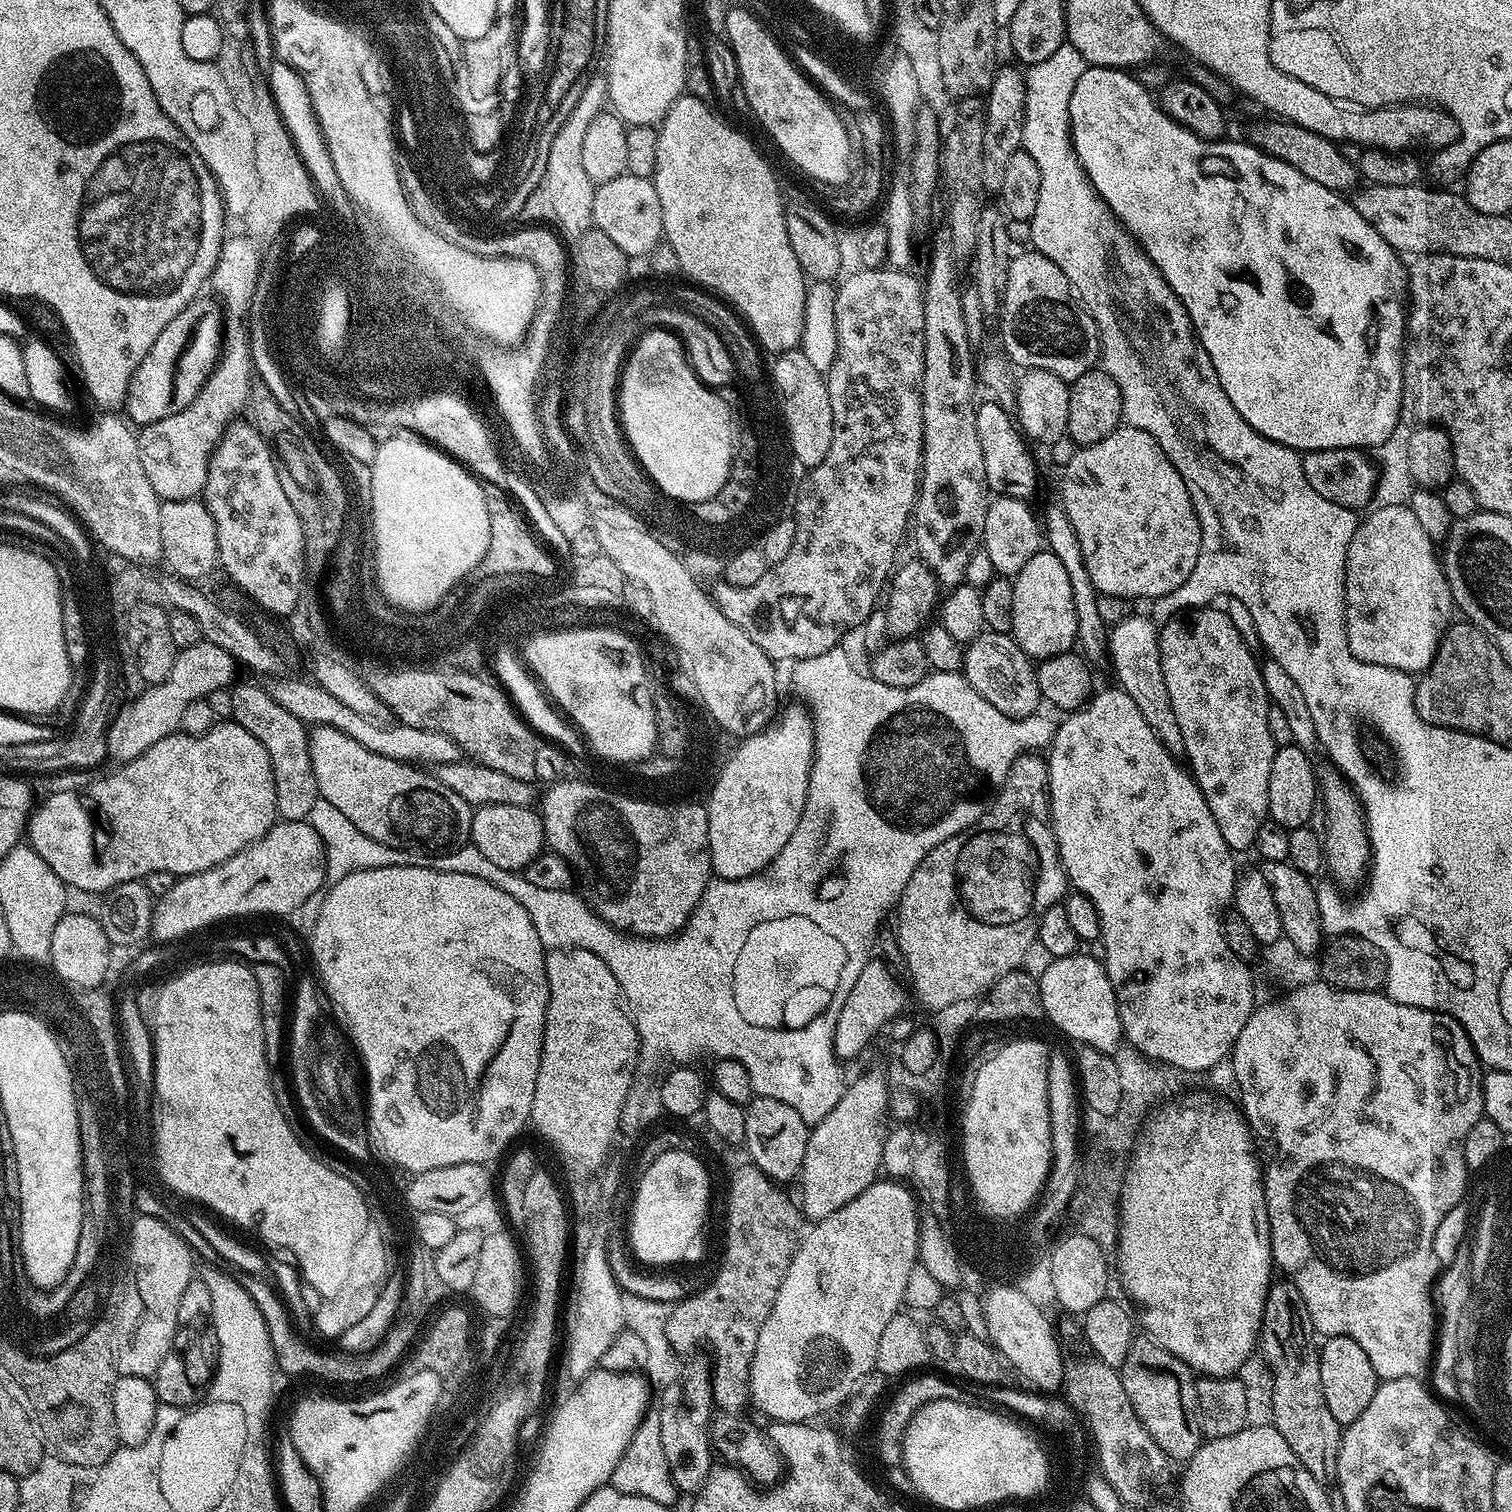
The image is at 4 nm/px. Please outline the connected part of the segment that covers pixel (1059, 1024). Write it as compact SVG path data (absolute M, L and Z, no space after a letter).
M1073 954L1053 959L1051 966L1039 977L1044 984L1041 1002L1046 1020L1077 1045L1085 1044L1099 1052L1115 1054L1121 1051L1124 1031L1118 1014L1118 1002L1110 986L1103 963L1092 956Z

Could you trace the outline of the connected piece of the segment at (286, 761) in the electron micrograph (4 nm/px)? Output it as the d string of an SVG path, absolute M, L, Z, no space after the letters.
M236 682L230 689L233 696L231 719L250 730L250 734L254 734L254 738L258 738L258 742L266 746L266 754L270 754L279 819L307 821L310 810L314 810L314 802L320 794L314 778L314 766L310 762L309 729L285 707L278 706L278 702L270 698L264 686Z

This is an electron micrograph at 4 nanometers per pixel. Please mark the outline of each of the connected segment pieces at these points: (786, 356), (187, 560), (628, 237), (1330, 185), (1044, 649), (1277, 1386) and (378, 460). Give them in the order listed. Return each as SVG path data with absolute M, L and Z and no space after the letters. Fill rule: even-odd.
M802 350L781 352L775 357L770 378L778 379L784 390L781 397L787 397L788 421L792 428L792 441L796 454L806 465L815 465L820 457L830 450L830 438L834 434L834 414L830 410L830 394L825 373L810 363Z
M203 499L165 500L158 510L158 530L162 533L162 560L168 563L173 577L189 582L200 582L203 576L217 571L220 555L218 554L218 534L214 530L214 518L210 518L210 510Z
M625 174L605 184L598 184L592 222L594 227L602 230L602 234L606 234L606 238L611 238L618 245L618 250L630 258L648 257L664 240L662 202L658 202L658 190L647 176Z
M1279 118L1266 119L1268 120L1258 122L1249 128L1247 136L1249 143L1264 153L1278 158L1279 161L1293 166L1299 173L1306 175L1310 181L1318 182L1320 186L1325 186L1326 189L1334 189L1341 194L1348 194L1357 187L1357 165L1351 164L1346 158L1342 158L1340 147L1335 141L1323 138L1320 134L1306 130L1305 127L1298 126L1296 123L1290 123Z
M1047 550L1036 551L1032 558L1017 573L1012 580L1014 590L1014 618L1012 619L1011 637L1018 642L1018 646L1024 653L1039 662L1057 656L1063 652L1073 651L1077 647L1076 631L1078 630L1078 618L1074 606L1074 593L1070 590L1070 574L1054 554Z
M1287 1278L1277 1279L1269 1284L1264 1303L1264 1317L1260 1323L1258 1352L1268 1369L1272 1386L1270 1423L1278 1430L1278 1434L1282 1434L1282 1438L1286 1438L1286 1443L1290 1445L1290 1450L1294 1450L1298 1462L1302 1462L1302 1466L1306 1466L1306 1470L1310 1470L1310 1474L1318 1483L1327 1485L1336 1475L1336 1459L1340 1449L1342 1426L1334 1418L1334 1414L1330 1414L1330 1410L1326 1406L1326 1394L1322 1394L1320 1357L1314 1344L1312 1348L1311 1342L1308 1341L1309 1328L1308 1311L1304 1308L1302 1294L1298 1294L1298 1286L1294 1286Z
M400 430L389 436L392 436L389 440L382 441L381 439L379 441L372 464L372 491L374 492L374 500L376 502L374 546L380 552L380 585L383 591L388 592L391 599L403 602L413 608L418 608L421 612L427 612L426 606L431 600L436 599L435 592L442 592L444 586L452 584L452 579L455 576L460 576L461 570L468 568L475 573L479 569L486 550L492 545L490 542L490 526L494 523L494 516L493 513L486 510L486 492L482 487L481 481L473 476L463 464L453 460L447 453L437 448L435 444L421 439L413 431Z

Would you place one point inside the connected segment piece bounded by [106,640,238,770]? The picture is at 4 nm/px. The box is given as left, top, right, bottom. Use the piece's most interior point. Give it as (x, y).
(156, 712)

